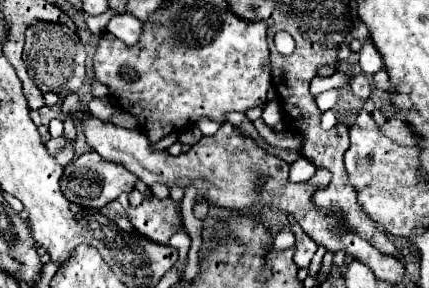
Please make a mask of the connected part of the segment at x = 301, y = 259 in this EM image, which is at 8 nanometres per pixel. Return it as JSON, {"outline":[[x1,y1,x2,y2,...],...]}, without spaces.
{"outline":[[289,216,289,222,291,222,293,234,295,234,295,238,297,238,297,240,295,240,295,248,297,248,297,252,295,252,295,264,297,264,299,268,305,268,305,266,309,266,309,262,311,262,315,250,317,250,317,244,309,238,307,232,303,232,303,228,295,222,293,216]]}

